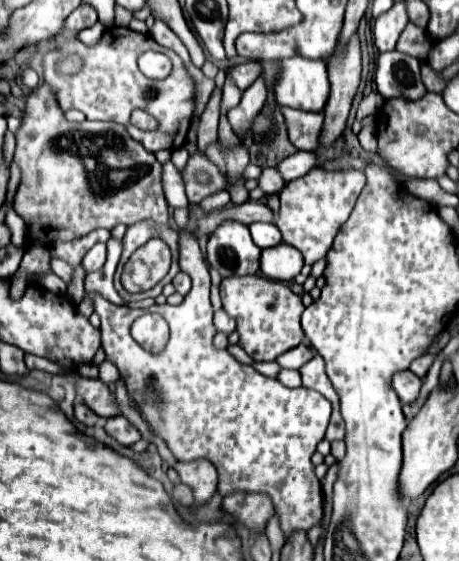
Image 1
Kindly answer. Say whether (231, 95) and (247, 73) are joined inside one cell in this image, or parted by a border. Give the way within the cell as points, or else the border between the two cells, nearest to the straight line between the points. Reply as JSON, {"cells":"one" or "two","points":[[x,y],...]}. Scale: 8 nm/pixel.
{"cells":"two","points":[[227,75],[230,76],[230,78],[233,80],[233,83],[235,83],[235,85],[237,85],[237,87],[242,92]]}

